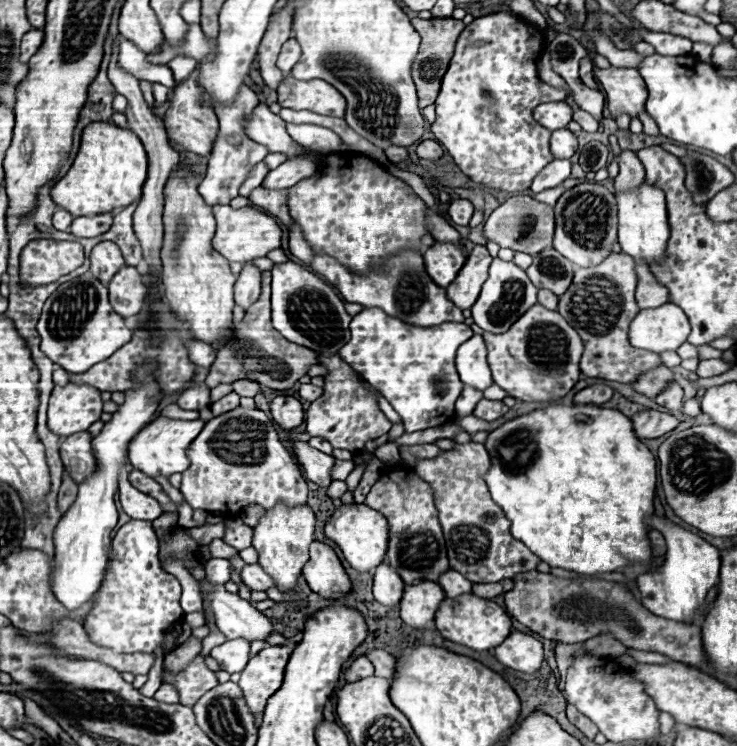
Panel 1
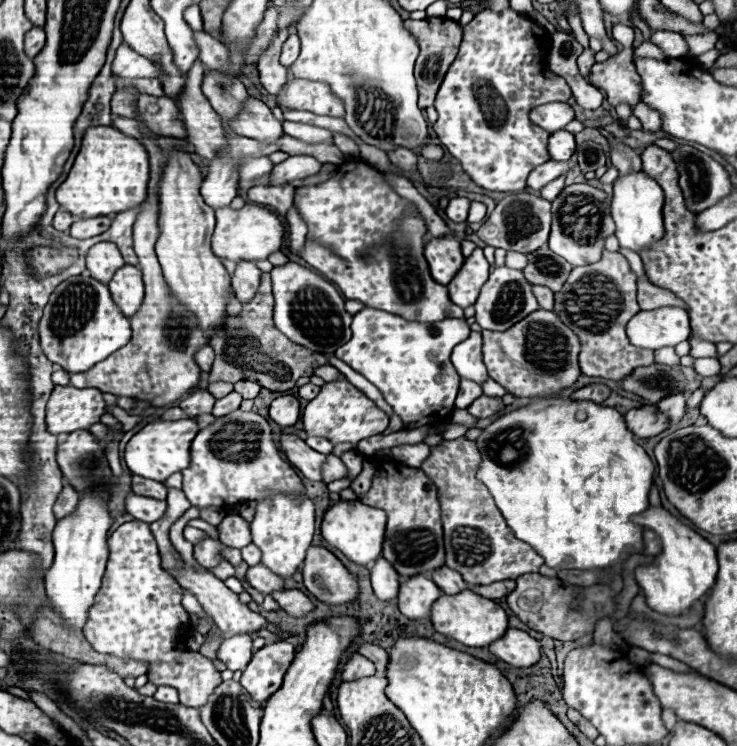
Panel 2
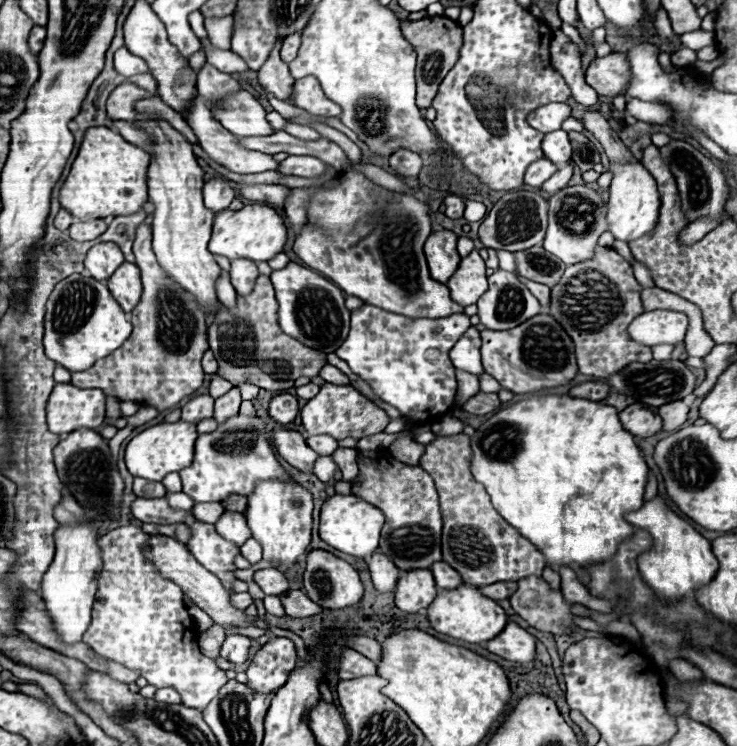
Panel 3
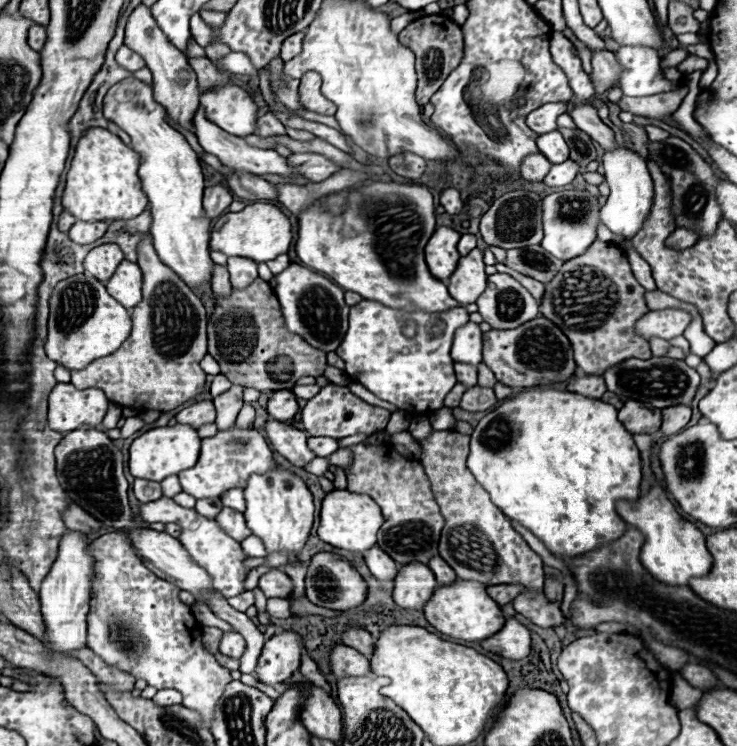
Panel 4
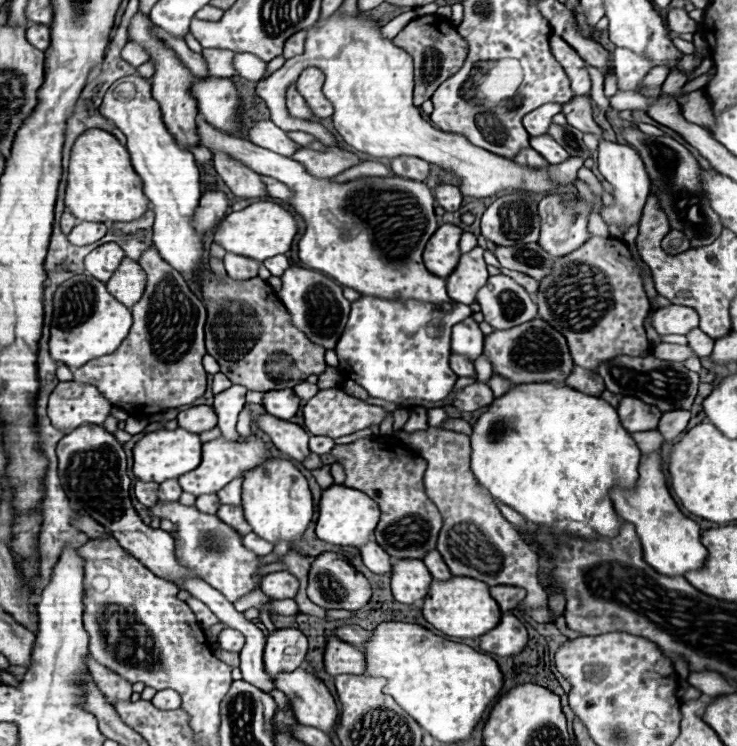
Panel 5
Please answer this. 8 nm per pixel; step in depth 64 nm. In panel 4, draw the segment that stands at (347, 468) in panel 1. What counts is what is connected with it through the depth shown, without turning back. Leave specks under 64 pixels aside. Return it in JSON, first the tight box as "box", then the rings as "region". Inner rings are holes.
{"box":[304,458,330,476],"region":[[[314,458],[314,460],[312,460],[312,462],[308,462],[304,468],[306,468],[308,472],[316,474],[316,476],[324,476],[324,474],[328,472],[330,464],[328,464],[328,460],[326,460],[326,458]]]}

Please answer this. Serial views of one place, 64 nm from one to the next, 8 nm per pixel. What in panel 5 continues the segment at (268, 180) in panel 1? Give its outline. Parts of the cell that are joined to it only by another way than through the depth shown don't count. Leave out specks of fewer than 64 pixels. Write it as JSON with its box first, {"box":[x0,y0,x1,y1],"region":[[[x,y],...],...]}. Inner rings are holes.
{"box":[292,146,362,178],"region":[[[326,146],[326,150],[300,148],[296,150],[296,154],[292,154],[292,158],[302,162],[306,170],[314,174],[316,178],[334,178],[342,174],[344,170],[358,166],[362,162],[356,154],[336,148],[336,146]]]}

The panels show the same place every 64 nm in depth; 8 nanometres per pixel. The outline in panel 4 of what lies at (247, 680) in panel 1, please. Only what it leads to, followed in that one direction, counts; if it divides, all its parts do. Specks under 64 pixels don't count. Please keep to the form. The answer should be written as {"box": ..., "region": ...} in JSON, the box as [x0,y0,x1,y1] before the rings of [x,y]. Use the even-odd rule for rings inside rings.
{"box":[256,630,302,684],"region":[[[286,630],[274,634],[266,644],[258,660],[256,676],[264,684],[278,684],[290,678],[300,668],[302,658],[302,638],[298,632]]]}

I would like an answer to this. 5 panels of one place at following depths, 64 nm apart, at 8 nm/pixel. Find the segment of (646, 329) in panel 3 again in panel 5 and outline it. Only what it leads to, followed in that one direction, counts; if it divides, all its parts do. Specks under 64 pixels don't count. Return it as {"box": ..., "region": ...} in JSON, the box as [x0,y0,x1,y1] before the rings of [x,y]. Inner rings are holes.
{"box":[652,306,698,334],"region":[[[664,306],[658,308],[652,316],[652,328],[658,334],[688,334],[698,326],[698,314],[696,310],[688,306]]]}

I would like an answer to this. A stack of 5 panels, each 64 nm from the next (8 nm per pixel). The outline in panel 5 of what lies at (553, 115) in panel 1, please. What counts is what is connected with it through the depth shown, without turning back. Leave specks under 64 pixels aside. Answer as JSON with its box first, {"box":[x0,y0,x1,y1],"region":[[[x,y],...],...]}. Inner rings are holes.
{"box":[522,104,562,136],"region":[[[544,104],[524,116],[524,120],[522,120],[524,128],[528,130],[530,136],[542,136],[542,134],[546,134],[548,126],[552,124],[552,116],[558,114],[560,110],[562,110],[560,104]]]}

